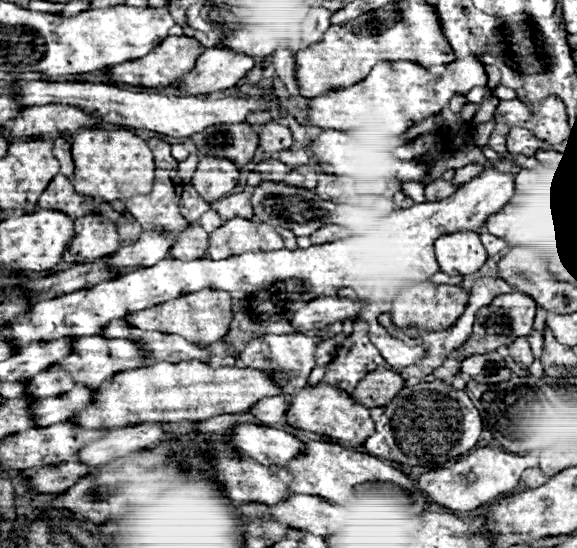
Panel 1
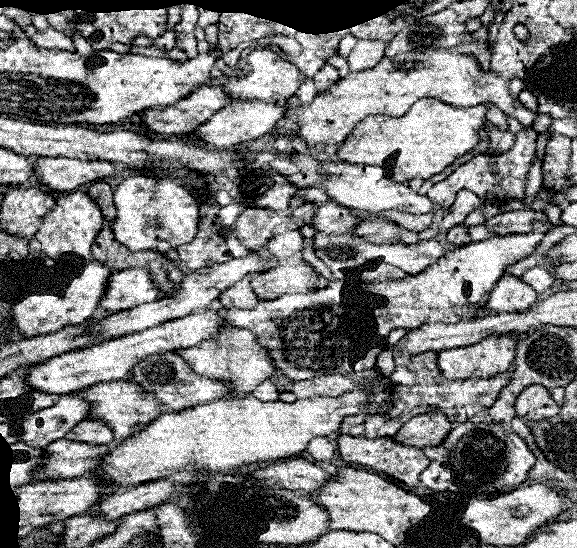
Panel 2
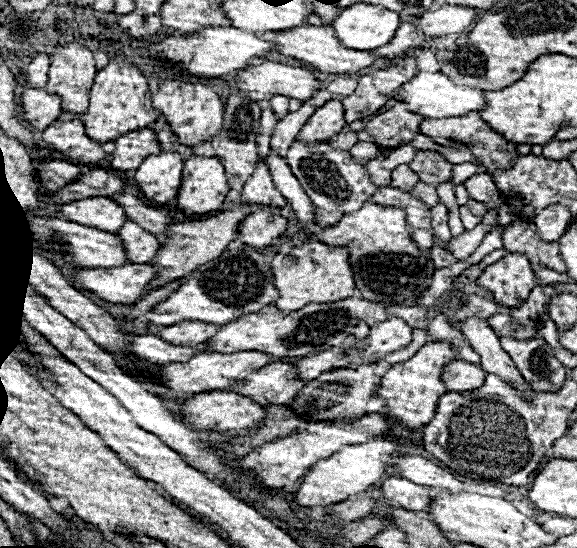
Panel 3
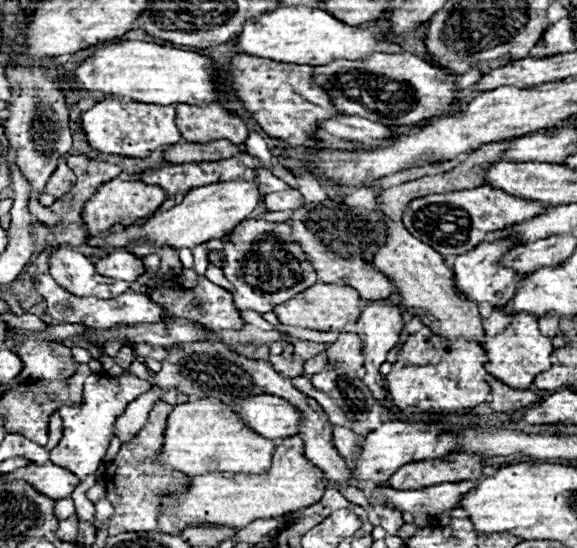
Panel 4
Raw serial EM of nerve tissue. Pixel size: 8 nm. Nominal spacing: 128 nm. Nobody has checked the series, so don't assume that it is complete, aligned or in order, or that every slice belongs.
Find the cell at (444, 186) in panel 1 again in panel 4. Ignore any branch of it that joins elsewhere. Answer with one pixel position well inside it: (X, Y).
(49, 360)

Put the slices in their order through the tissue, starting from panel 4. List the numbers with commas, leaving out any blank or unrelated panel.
4, 2, 1, 3

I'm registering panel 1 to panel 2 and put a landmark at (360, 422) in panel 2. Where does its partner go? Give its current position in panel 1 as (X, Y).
(306, 383)

